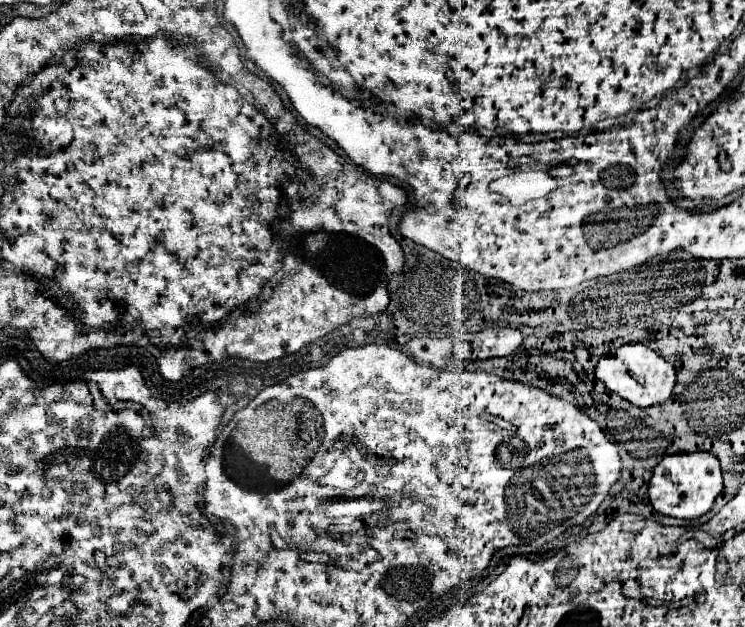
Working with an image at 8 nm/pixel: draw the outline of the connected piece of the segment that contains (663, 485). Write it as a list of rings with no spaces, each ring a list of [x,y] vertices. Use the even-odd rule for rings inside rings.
[[[702,451],[702,453],[666,455],[654,469],[648,493],[650,503],[658,513],[678,519],[698,519],[712,509],[720,491],[722,491],[720,461],[712,453]]]

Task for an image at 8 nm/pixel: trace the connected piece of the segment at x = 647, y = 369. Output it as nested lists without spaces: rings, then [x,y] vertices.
[[[638,343],[638,345],[622,345],[620,349],[614,351],[614,355],[602,357],[596,367],[596,379],[600,379],[610,391],[618,393],[622,399],[638,407],[652,407],[670,399],[672,389],[676,385],[676,369],[672,363],[658,357],[652,349]]]

